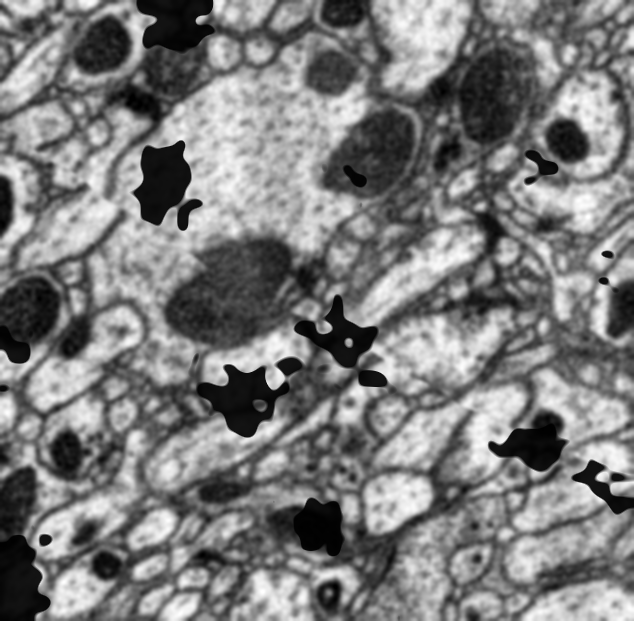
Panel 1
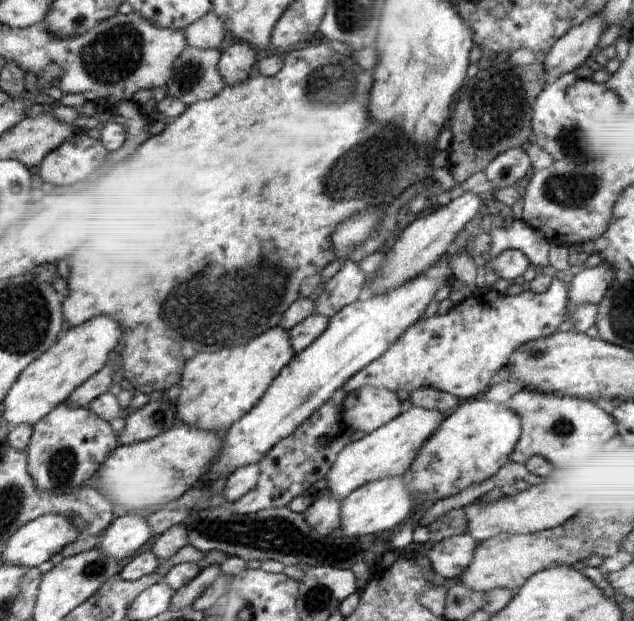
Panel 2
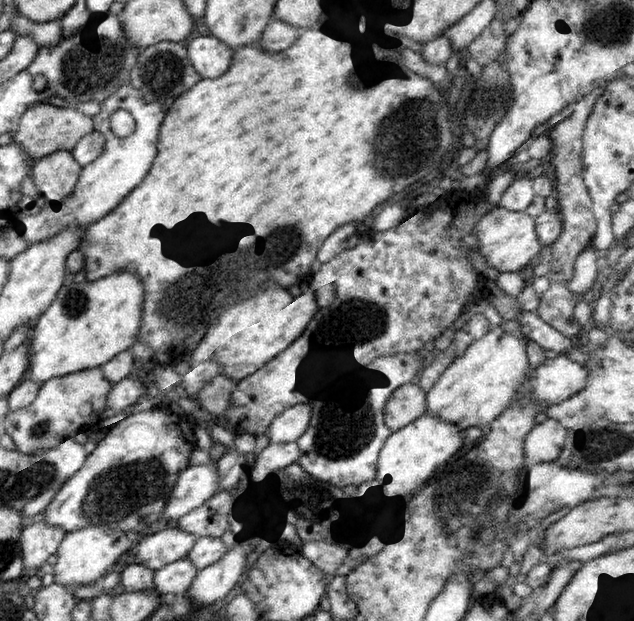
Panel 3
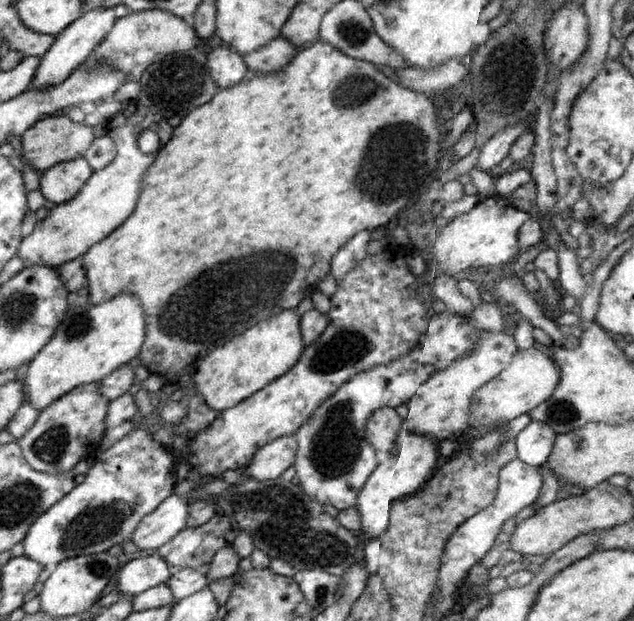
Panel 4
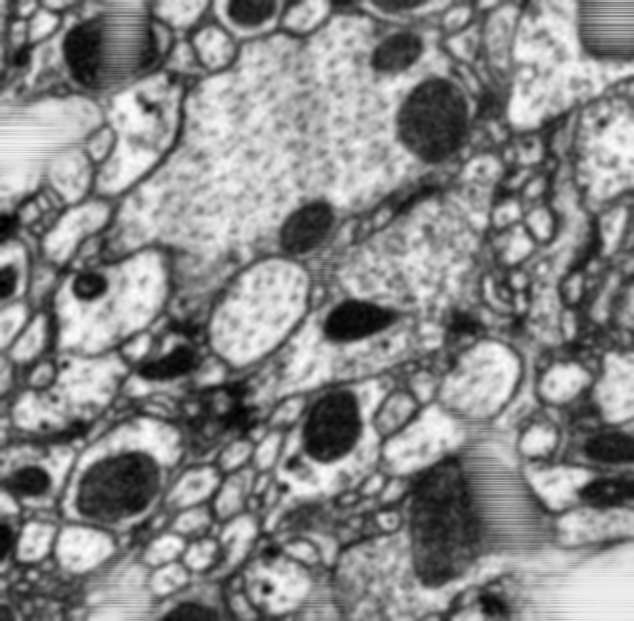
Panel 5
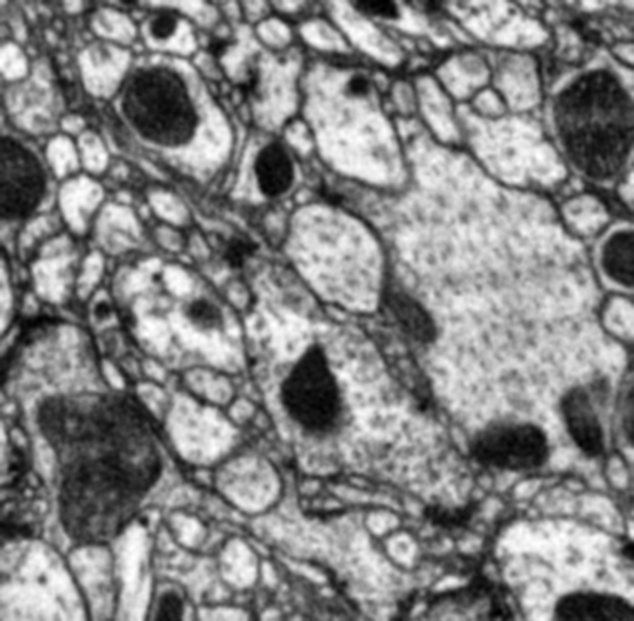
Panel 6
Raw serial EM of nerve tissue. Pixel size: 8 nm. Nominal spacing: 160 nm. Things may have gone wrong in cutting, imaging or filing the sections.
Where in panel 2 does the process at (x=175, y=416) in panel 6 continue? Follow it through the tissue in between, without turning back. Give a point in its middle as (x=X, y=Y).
(x=385, y=505)

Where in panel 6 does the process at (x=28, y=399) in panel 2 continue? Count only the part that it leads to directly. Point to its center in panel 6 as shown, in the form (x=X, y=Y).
(x=354, y=138)

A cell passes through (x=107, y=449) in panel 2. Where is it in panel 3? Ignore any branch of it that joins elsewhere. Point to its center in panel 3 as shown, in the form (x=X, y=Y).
(x=68, y=407)

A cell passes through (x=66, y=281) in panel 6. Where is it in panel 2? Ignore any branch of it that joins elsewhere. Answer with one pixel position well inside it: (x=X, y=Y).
(x=261, y=619)

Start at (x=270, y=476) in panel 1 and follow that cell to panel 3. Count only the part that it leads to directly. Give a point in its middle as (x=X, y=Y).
(x=290, y=426)

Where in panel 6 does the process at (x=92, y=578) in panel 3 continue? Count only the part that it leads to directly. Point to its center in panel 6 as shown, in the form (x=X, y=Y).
(x=101, y=67)

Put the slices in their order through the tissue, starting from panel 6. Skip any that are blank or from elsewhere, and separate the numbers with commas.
6, 5, 3, 4, 1, 2

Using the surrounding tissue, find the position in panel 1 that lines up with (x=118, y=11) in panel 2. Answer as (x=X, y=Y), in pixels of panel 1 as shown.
(x=109, y=6)

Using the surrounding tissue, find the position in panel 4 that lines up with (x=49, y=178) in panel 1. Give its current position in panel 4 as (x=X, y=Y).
(x=39, y=187)

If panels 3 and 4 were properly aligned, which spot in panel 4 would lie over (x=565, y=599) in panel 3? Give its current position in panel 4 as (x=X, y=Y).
(x=555, y=592)

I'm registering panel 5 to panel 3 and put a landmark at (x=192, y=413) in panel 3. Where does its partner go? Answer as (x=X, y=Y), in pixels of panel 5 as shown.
(x=181, y=420)

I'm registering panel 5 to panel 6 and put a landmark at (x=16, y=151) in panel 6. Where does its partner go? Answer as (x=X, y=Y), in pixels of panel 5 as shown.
(x=173, y=619)

